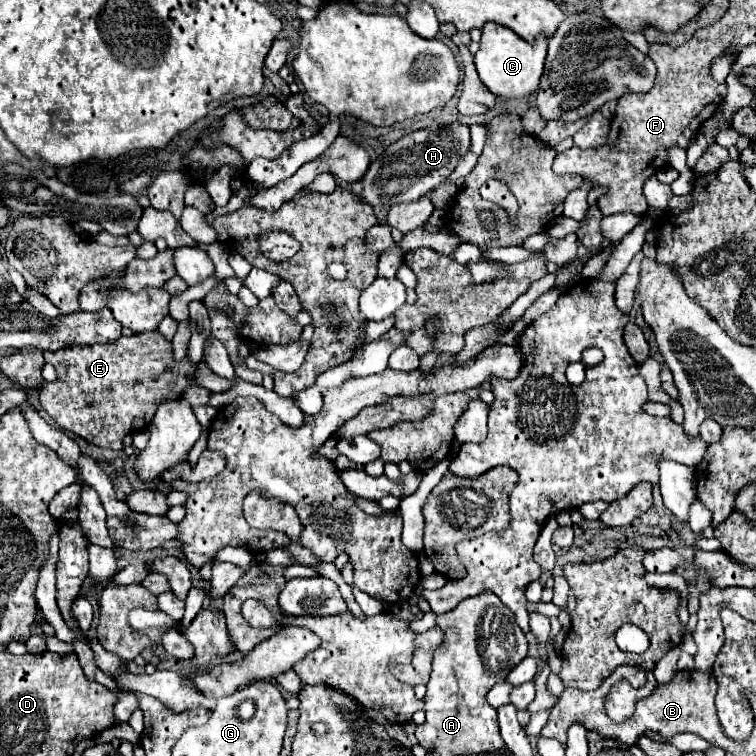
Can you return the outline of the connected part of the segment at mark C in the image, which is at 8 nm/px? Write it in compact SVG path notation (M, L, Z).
M487 22L483 26L481 36L481 48L475 54L475 66L479 72L481 82L499 98L511 100L511 98L523 98L527 94L537 92L539 80L543 74L543 62L547 56L547 38L545 34L537 34L533 42L525 42L519 34L513 30Z

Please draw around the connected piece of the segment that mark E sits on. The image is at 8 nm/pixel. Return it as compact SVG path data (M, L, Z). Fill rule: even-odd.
M157 332L133 334L131 338L121 336L111 344L68 346L55 354L45 352L45 362L51 362L57 370L57 380L43 384L39 390L45 412L61 428L111 450L121 450L127 434L149 426L163 402L181 398L183 390L193 384L187 380L187 372L195 372L187 358L173 362L171 342Z

